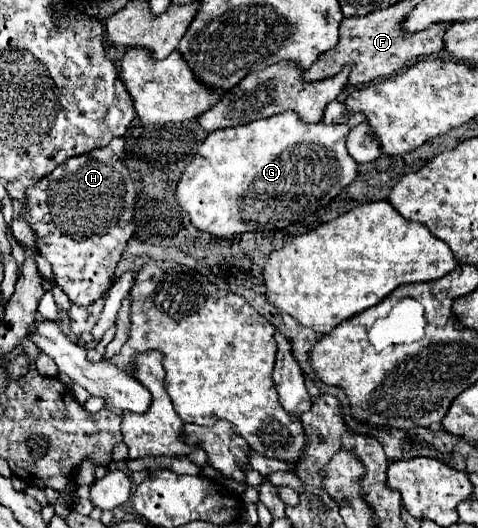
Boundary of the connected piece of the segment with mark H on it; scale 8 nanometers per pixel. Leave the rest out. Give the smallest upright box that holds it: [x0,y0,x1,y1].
[25,137,141,307]

